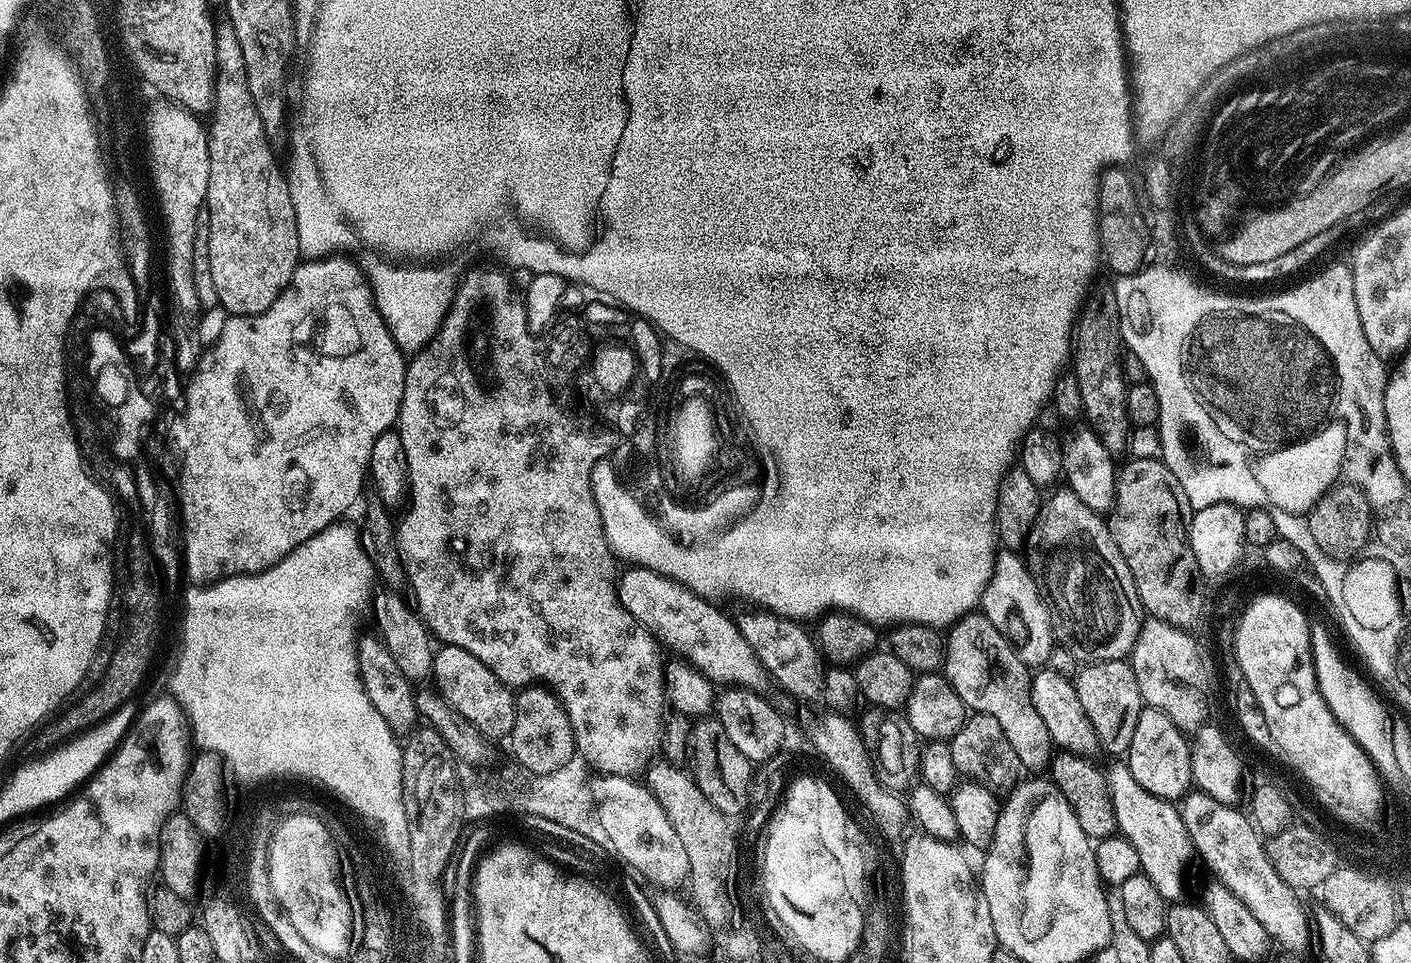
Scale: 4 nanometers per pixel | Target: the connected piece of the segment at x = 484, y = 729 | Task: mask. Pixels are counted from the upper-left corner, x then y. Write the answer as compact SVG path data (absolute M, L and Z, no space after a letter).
M445 644L435 649L432 658L431 679L434 687L440 693L441 698L466 722L470 722L478 731L486 737L495 736L511 737L514 718L516 717L516 698L513 689L504 684L487 668L470 650L462 650L462 646L450 646Z

